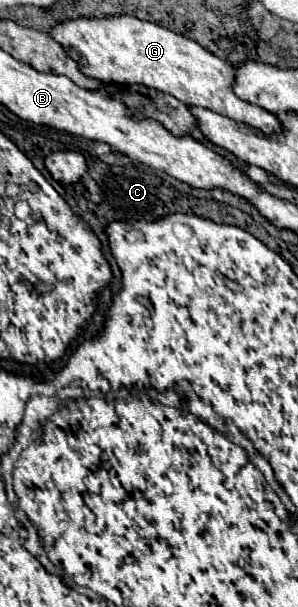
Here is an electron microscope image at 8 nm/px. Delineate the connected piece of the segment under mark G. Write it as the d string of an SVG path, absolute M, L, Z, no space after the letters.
M102 16L102 18L74 18L56 24L50 36L62 44L72 60L80 66L80 72L88 78L118 82L118 84L144 84L160 92L172 94L184 104L208 108L224 114L236 122L252 128L272 132L278 130L278 118L250 102L240 100L232 92L234 68L220 62L214 54L204 50L198 42L176 34L160 24L144 22L136 16Z

